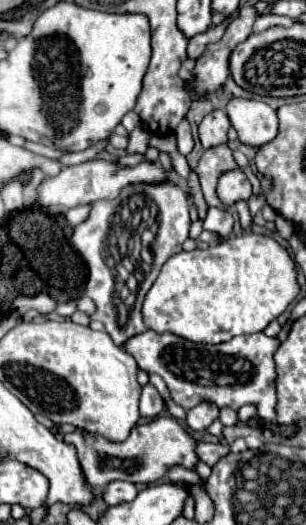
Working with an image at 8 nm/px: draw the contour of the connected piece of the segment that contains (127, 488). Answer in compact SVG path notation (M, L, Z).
M116 480L116 482L110 482L102 494L102 500L108 504L108 506L116 506L120 502L130 502L132 498L136 498L138 494L138 488L132 484L132 482L124 482L124 480Z

